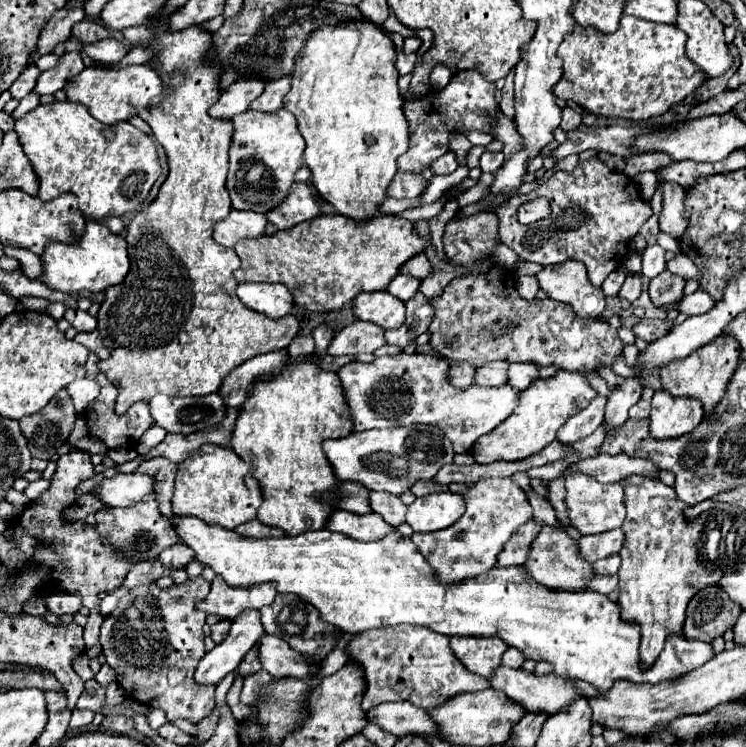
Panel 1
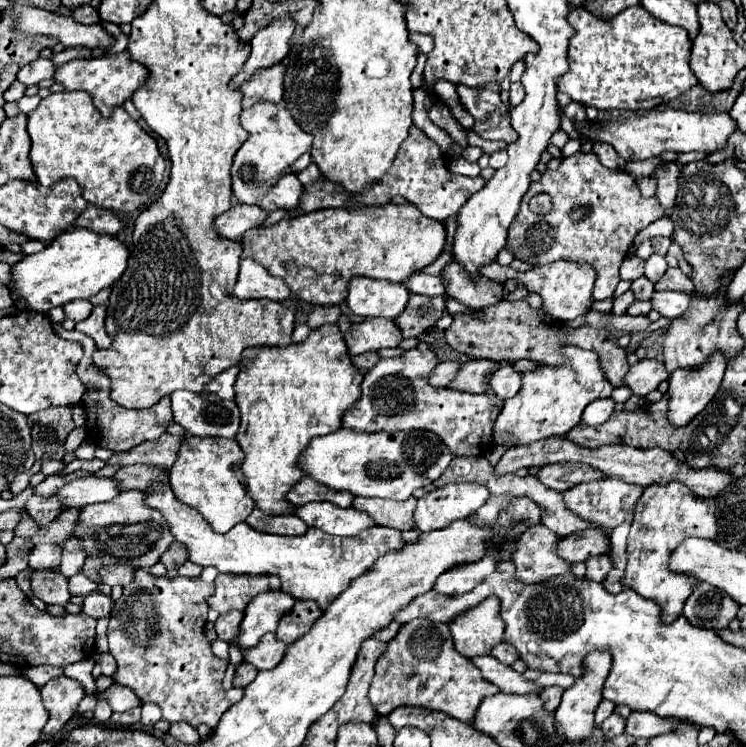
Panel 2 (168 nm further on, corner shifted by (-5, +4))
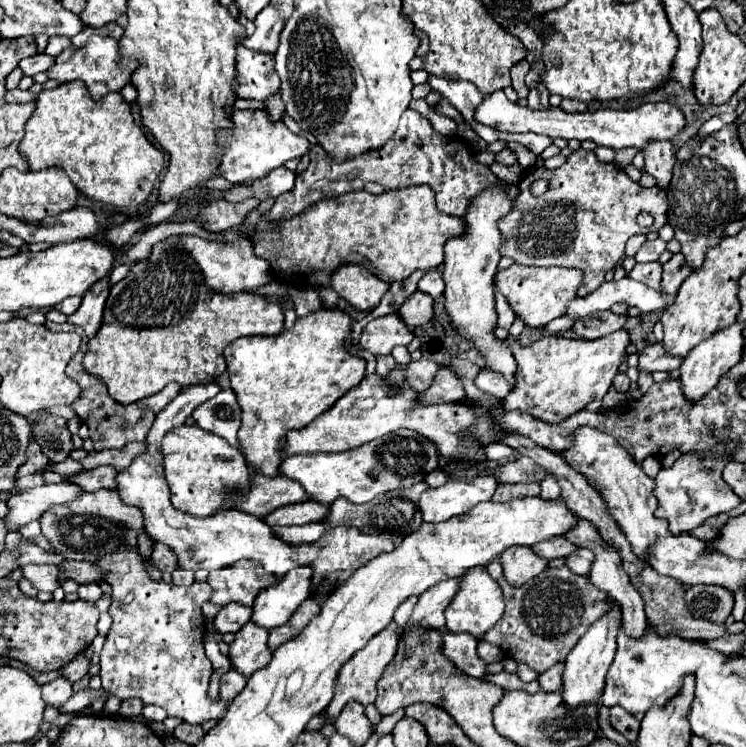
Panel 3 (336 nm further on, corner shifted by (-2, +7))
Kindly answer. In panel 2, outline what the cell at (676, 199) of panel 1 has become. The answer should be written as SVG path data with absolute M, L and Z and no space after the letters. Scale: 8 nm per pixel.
M663 163L657 173L657 199L665 209L671 209L675 205L677 197L677 185L679 185L679 165L677 163Z

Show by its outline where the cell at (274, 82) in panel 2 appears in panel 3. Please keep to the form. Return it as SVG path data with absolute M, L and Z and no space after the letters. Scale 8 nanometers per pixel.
M236 44L236 94L240 98L264 100L278 90L280 78L274 70L274 56Z

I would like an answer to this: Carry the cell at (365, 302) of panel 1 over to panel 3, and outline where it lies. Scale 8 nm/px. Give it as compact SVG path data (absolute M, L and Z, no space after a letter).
M342 264L336 268L332 272L330 286L358 310L374 308L390 288L388 282L380 280L362 264Z

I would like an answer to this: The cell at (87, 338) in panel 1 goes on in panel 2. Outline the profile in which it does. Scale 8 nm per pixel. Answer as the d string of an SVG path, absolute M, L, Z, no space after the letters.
M95 307L93 313L85 321L79 321L75 329L89 335L97 343L99 349L107 349L111 345L111 339L109 339L107 331L105 331L103 321L105 321L105 307Z

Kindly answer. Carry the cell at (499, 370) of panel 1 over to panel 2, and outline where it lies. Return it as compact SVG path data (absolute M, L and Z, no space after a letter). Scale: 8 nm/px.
M489 359L465 361L459 375L451 381L449 387L469 393L485 393L489 389L489 381L493 373L495 373L495 363Z

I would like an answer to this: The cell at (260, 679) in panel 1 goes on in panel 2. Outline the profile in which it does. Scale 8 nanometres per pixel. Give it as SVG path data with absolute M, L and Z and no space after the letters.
M137 569L135 579L127 587L123 587L123 595L115 601L111 609L107 641L109 653L117 661L117 673L113 675L113 681L133 689L143 703L157 703L163 711L163 719L167 719L169 723L185 721L193 727L205 723L213 729L219 723L221 715L227 711L227 707L237 703L245 693L243 689L225 691L221 687L221 679L229 661L219 659L211 651L211 643L205 637L205 623L209 611L205 597L209 597L211 591L213 583L205 583L199 577L155 577L149 573L149 569Z

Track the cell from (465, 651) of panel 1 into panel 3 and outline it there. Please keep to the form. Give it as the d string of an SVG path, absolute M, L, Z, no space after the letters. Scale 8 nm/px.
M484 566L468 568L468 572L460 576L460 588L446 608L446 628L450 632L468 632L474 638L480 638L502 618L502 614L504 614L504 598L500 586L488 576Z

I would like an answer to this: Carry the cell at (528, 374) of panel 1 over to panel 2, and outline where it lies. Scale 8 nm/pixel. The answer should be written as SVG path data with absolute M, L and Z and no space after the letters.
M501 365L491 379L491 387L497 397L509 399L519 391L521 377L523 377L523 373L519 373L513 365Z

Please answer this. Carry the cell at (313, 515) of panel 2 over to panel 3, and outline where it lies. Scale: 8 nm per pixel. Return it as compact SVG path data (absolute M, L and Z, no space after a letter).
M312 500L300 502L300 504L288 504L282 508L276 508L262 520L268 526L296 526L296 524L308 524L308 522L320 522L328 514L328 506L316 504Z

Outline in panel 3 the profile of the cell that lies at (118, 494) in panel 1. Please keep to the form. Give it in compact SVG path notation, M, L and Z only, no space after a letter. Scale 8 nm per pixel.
M70 482L60 484L44 484L38 488L28 488L20 494L14 494L6 500L8 516L4 518L8 532L18 532L32 520L38 520L42 512L48 510L52 504L64 504L78 498L82 490Z

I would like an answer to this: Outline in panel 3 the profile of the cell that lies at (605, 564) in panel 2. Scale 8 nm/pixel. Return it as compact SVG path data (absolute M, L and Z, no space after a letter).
M578 548L576 552L572 552L572 556L564 558L564 564L568 564L568 568L570 568L572 572L584 576L584 574L590 572L592 560L594 560L592 550L588 550L588 548Z

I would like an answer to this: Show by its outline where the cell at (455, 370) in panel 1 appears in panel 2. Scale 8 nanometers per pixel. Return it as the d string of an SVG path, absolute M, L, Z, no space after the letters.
M445 361L439 363L433 371L431 371L431 379L429 383L433 387L447 387L451 383L451 379L455 379L455 373L459 373L461 363L459 361Z

